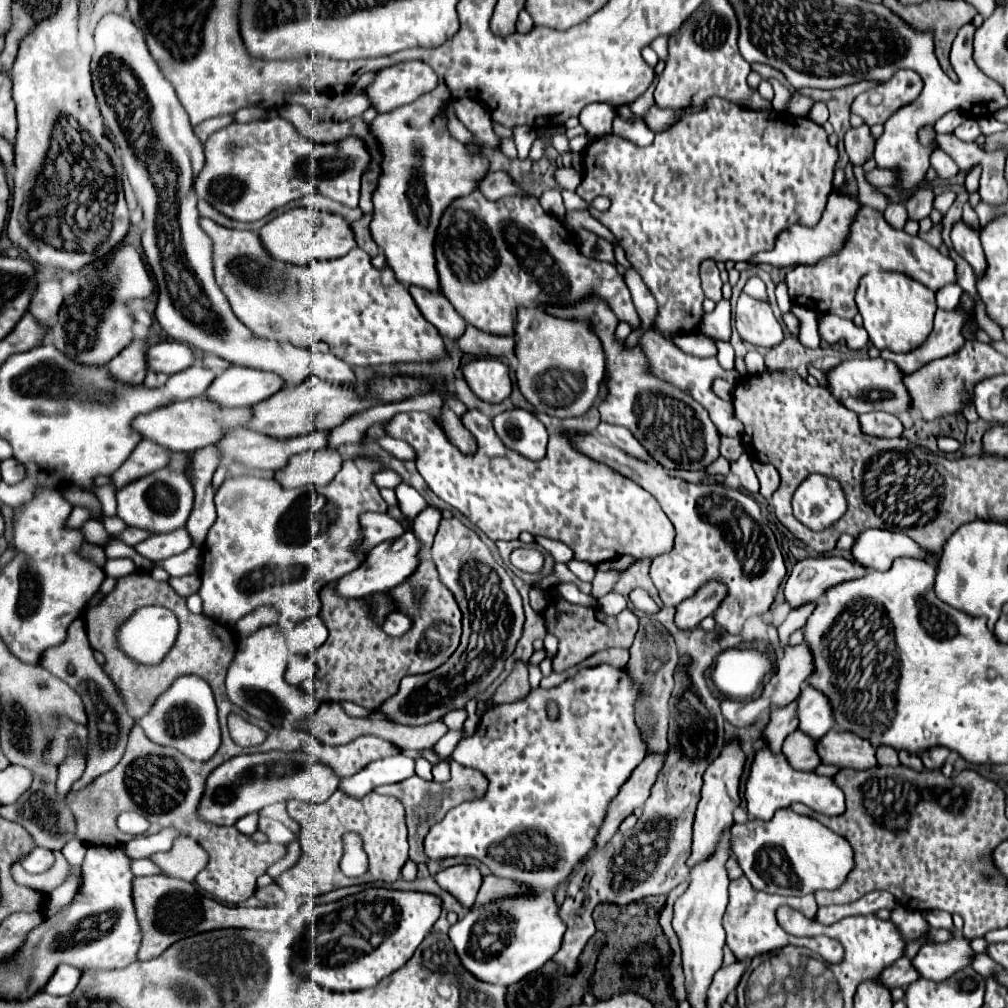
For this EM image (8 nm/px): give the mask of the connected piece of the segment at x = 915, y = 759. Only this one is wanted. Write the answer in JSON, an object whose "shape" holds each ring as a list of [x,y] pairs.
{"shape":[[[900,751],[900,763],[906,765],[906,767],[912,767],[914,771],[922,771],[924,765],[922,765],[922,759],[916,755],[916,753],[910,753],[910,751]]]}

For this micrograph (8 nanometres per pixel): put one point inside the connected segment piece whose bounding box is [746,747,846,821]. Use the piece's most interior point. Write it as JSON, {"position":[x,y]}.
{"position":[773,784]}

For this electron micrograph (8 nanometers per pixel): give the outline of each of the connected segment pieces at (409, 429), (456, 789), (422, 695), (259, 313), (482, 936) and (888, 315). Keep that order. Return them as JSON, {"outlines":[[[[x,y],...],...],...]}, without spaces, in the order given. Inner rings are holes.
{"outlines":[[[[466,411],[462,415],[462,423],[478,441],[478,449],[472,455],[462,455],[460,449],[450,443],[436,413],[396,413],[390,421],[384,423],[384,431],[386,435],[402,439],[416,449],[416,467],[426,479],[428,487],[442,501],[462,511],[462,515],[468,517],[472,525],[482,529],[492,541],[512,541],[518,539],[522,531],[528,531],[532,535],[542,535],[566,543],[574,551],[574,559],[586,561],[594,567],[622,555],[632,555],[636,559],[654,559],[674,547],[676,531],[666,513],[660,509],[660,503],[632,479],[574,449],[570,443],[570,433],[550,435],[546,457],[540,461],[530,461],[510,451],[508,447],[502,447],[502,443],[498,443],[498,437],[494,435],[490,419],[480,411]]],[[[460,767],[460,769],[454,769],[454,779],[450,779],[448,783],[440,785],[440,783],[434,783],[434,781],[424,781],[420,779],[418,775],[416,777],[410,777],[406,781],[400,781],[396,785],[384,785],[384,787],[378,787],[376,793],[380,795],[390,795],[390,797],[396,797],[402,801],[404,809],[406,809],[406,827],[408,827],[408,843],[410,843],[410,859],[416,861],[416,863],[424,863],[428,865],[430,871],[442,871],[448,863],[446,861],[434,861],[430,857],[424,855],[424,837],[428,835],[430,827],[434,823],[438,823],[452,807],[464,803],[464,801],[470,801],[470,799],[476,799],[476,797],[482,797],[486,793],[486,787],[488,787],[488,781],[486,777],[480,773],[480,771],[474,771],[474,769],[466,769],[466,767]]],[[[442,519],[432,545],[432,561],[436,563],[440,581],[452,591],[462,611],[462,643],[442,667],[424,675],[404,677],[398,693],[388,697],[382,707],[368,711],[354,703],[342,703],[348,715],[368,717],[382,711],[390,721],[400,725],[426,725],[438,721],[450,709],[464,707],[472,695],[484,691],[504,669],[504,659],[514,653],[524,625],[522,597],[506,569],[494,561],[484,541],[460,519]]],[[[200,219],[200,225],[202,229],[206,231],[206,235],[214,241],[214,273],[216,273],[216,283],[220,285],[220,289],[224,291],[224,295],[228,297],[230,305],[232,305],[232,311],[234,315],[256,335],[256,337],[264,337],[264,339],[272,339],[272,341],[286,341],[286,343],[292,343],[296,347],[310,347],[312,341],[324,341],[328,343],[330,351],[340,357],[342,361],[346,361],[348,365],[386,365],[386,363],[402,363],[402,361],[438,361],[446,355],[446,349],[444,349],[444,343],[442,343],[442,337],[440,333],[436,331],[434,325],[426,323],[426,319],[422,319],[422,313],[418,311],[412,295],[408,293],[408,287],[402,285],[396,277],[394,277],[394,271],[390,267],[384,267],[384,269],[376,269],[372,263],[370,263],[370,255],[366,251],[362,251],[360,247],[354,247],[348,255],[344,257],[338,257],[338,259],[328,259],[328,261],[312,261],[310,265],[290,265],[290,263],[284,263],[284,261],[276,261],[274,257],[270,257],[260,241],[260,235],[256,231],[238,231],[238,229],[226,229],[218,223],[214,223],[212,219]]],[[[528,887],[528,893],[514,895],[514,897],[502,897],[496,901],[486,903],[484,907],[472,905],[464,919],[460,919],[456,925],[450,927],[450,939],[458,951],[458,957],[462,959],[462,965],[472,973],[478,975],[478,979],[494,985],[512,985],[524,979],[528,973],[540,969],[546,961],[550,961],[556,951],[560,949],[562,935],[566,931],[566,923],[560,917],[560,905],[554,899],[554,891],[542,889],[542,887]]],[[[884,269],[870,271],[860,279],[856,291],[856,305],[858,313],[862,315],[870,343],[878,349],[890,349],[894,353],[906,353],[918,347],[918,343],[922,343],[922,339],[930,335],[934,311],[938,309],[934,291],[904,273]]]]}

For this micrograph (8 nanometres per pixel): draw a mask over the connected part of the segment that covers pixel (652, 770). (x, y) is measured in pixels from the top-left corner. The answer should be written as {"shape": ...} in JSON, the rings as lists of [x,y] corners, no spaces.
{"shape":[[[648,753],[644,761],[634,769],[630,779],[622,785],[618,797],[608,807],[608,815],[602,823],[602,831],[598,833],[598,847],[604,847],[614,833],[618,831],[620,823],[636,809],[642,807],[650,795],[650,789],[656,781],[658,771],[662,769],[666,753]]]}

